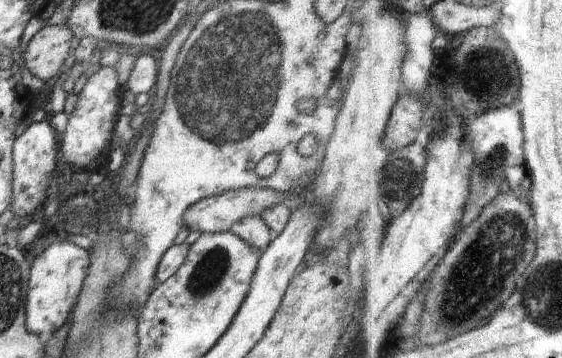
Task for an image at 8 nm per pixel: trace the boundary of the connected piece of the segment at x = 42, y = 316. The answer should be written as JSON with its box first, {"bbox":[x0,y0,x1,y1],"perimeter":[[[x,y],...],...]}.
{"bbox":[25,240,90,339],"perimeter":[[[57,240],[43,253],[30,259],[29,291],[26,303],[25,327],[29,333],[46,339],[57,333],[75,307],[90,266],[89,251],[68,240]]]}

